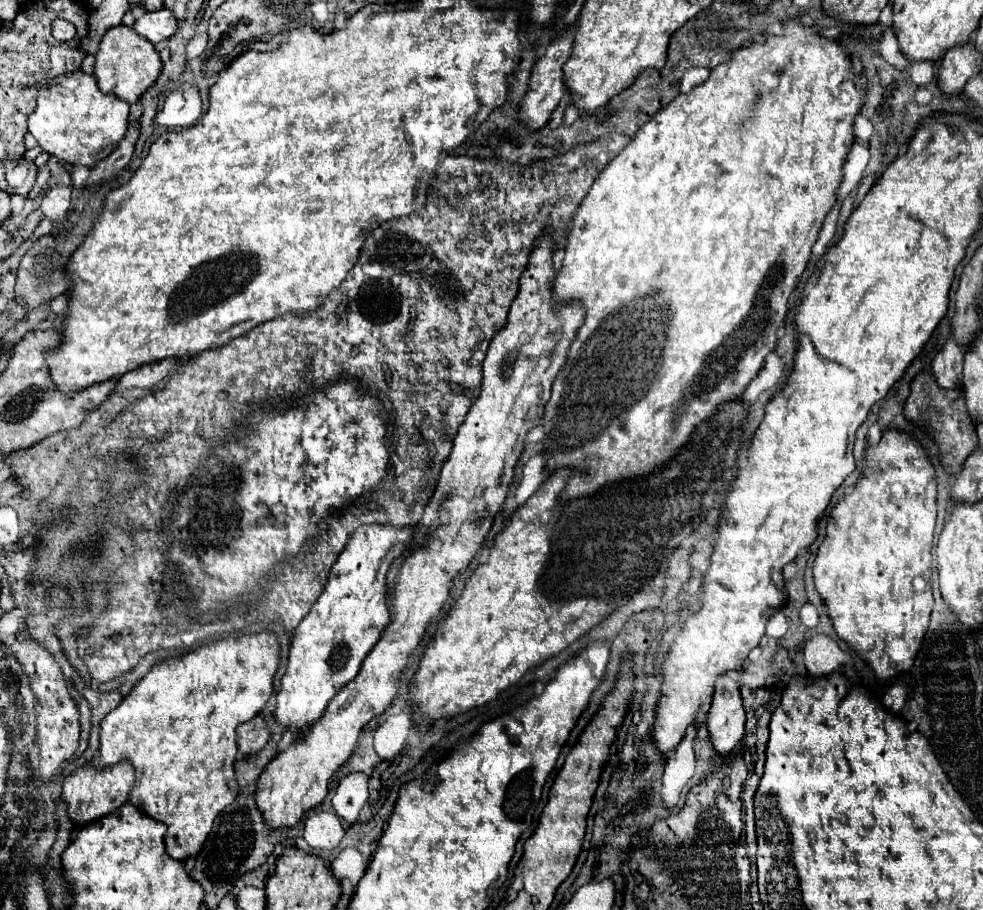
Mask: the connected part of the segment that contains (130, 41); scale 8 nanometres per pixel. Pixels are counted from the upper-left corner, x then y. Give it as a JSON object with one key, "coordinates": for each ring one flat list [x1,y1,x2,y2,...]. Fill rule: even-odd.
{"coordinates":[[120,24,104,34,100,50,96,52,96,66,94,66,94,78,98,80,98,88,102,92,116,94,122,100,134,104,158,80,160,72,162,60,158,50,148,40,144,40,132,26]]}

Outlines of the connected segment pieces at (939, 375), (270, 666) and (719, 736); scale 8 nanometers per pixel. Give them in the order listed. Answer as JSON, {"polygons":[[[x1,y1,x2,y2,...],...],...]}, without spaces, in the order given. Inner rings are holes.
{"polygons":[[[950,336,940,354,936,354,932,360,932,374,942,388,956,388,962,384,962,360,964,348,956,348,956,340]],[[268,630,266,632,258,632,258,634,238,634,238,636,228,636,228,638,216,640,216,642,208,642,208,644,204,644,204,646,200,646,196,650,190,650,190,652,186,652,182,656,166,658,166,660,156,662,150,668,150,672,132,688,132,692,102,720,102,724,100,724,100,758,98,758,98,768,116,764,122,758,132,762,132,766,136,768,136,780,134,780,134,788,130,792,130,802,134,806,142,808,142,812,146,812,154,820,160,820,160,822,164,822,168,826,164,842,166,842,166,852,174,860,186,860,190,856,198,856,198,852,202,850,202,844,206,842,206,838,210,834,210,828,212,828,216,816,228,804,232,804,232,800,236,800,236,796,238,796,238,784,236,784,236,778,234,778,234,758,236,758,236,750,238,750,236,728,242,722,258,716,262,706,268,702,268,698,270,698,270,694,274,690,274,674,278,670,278,664,280,664,278,636,274,632,268,632]],[[714,692,708,712,708,730,718,754,734,750,744,736,744,706,740,692]]]}

